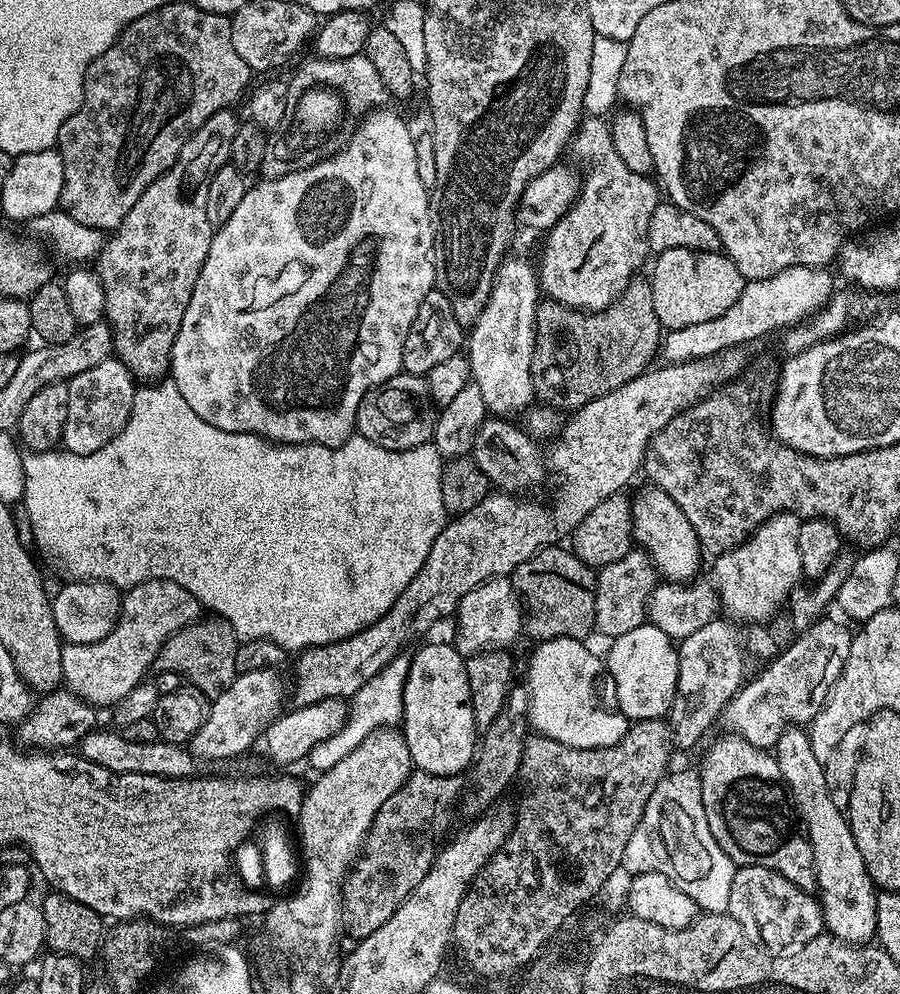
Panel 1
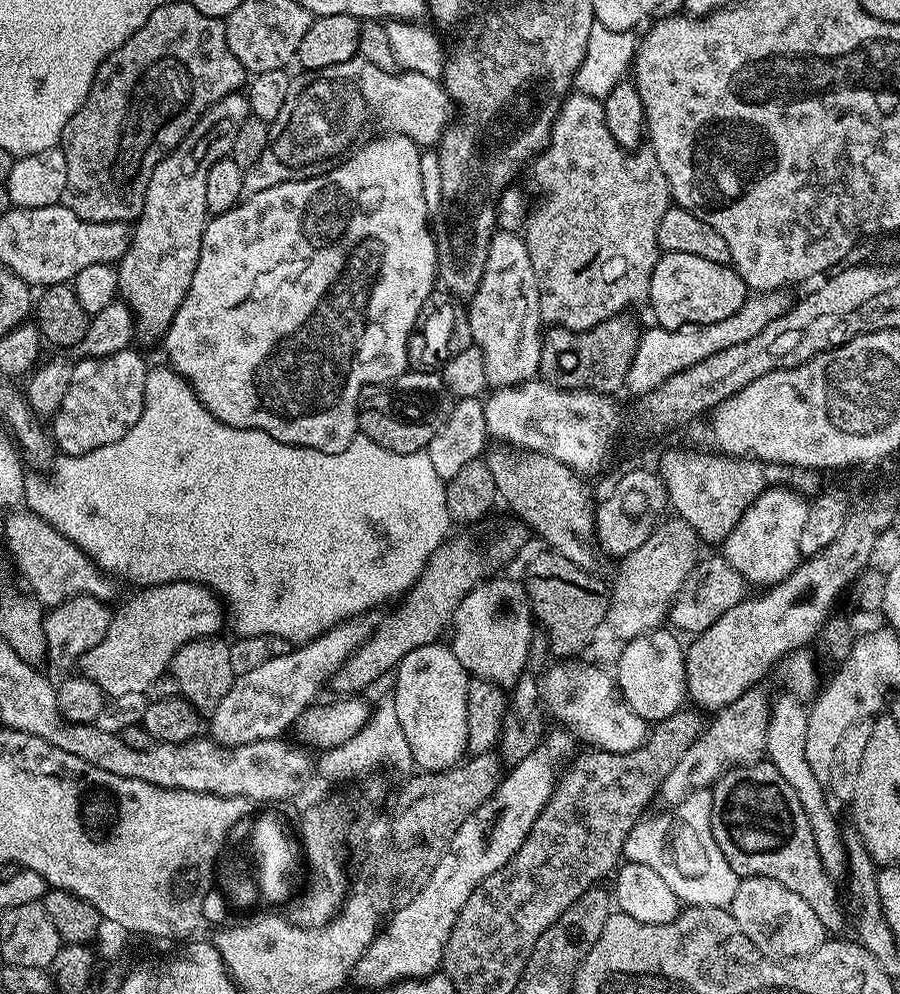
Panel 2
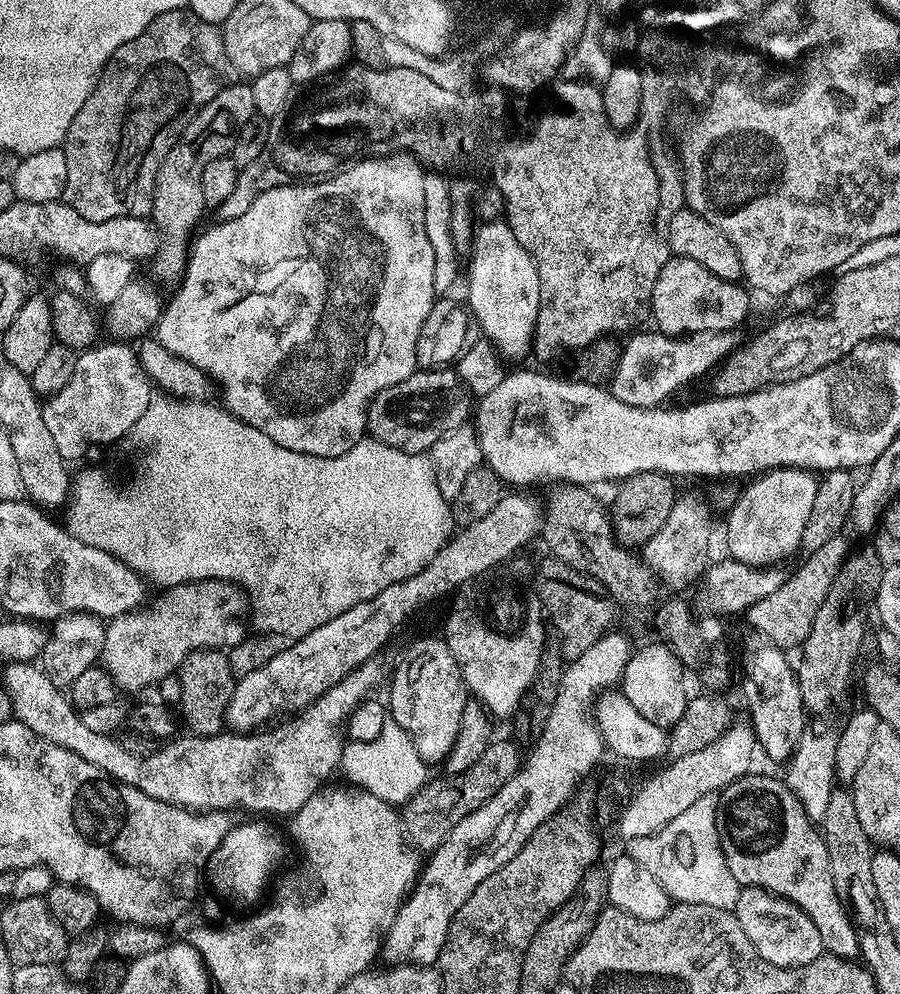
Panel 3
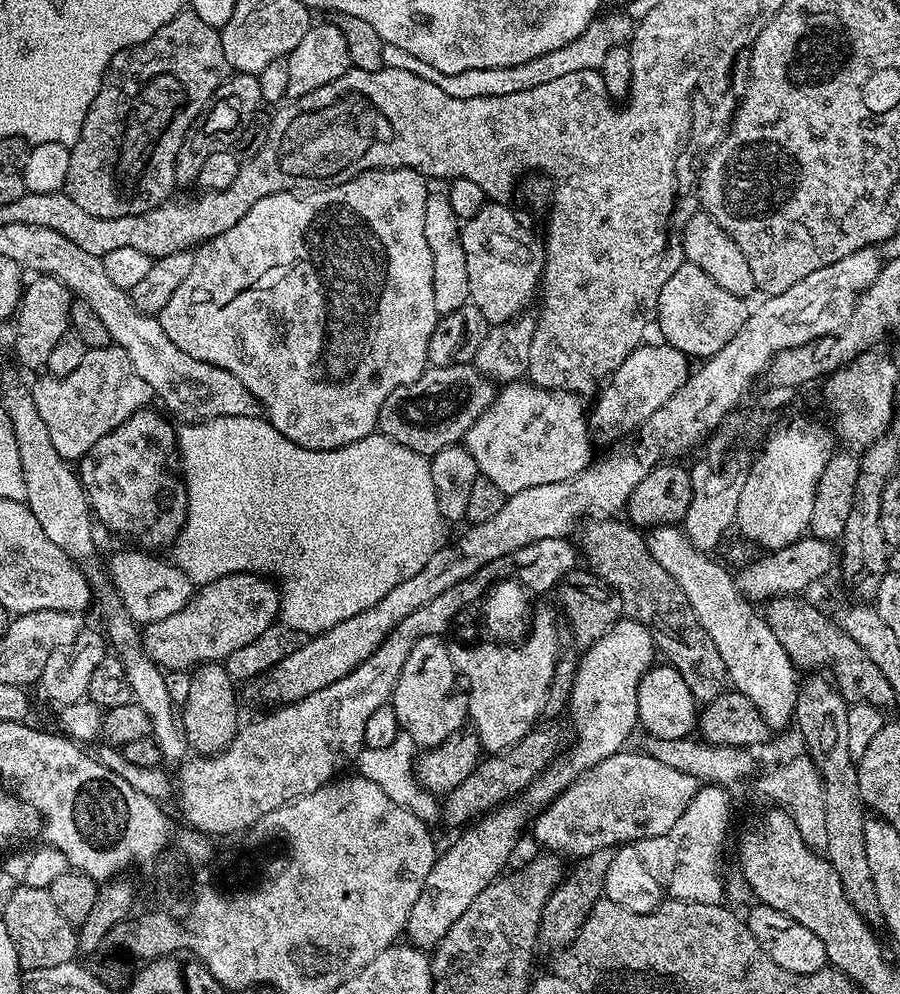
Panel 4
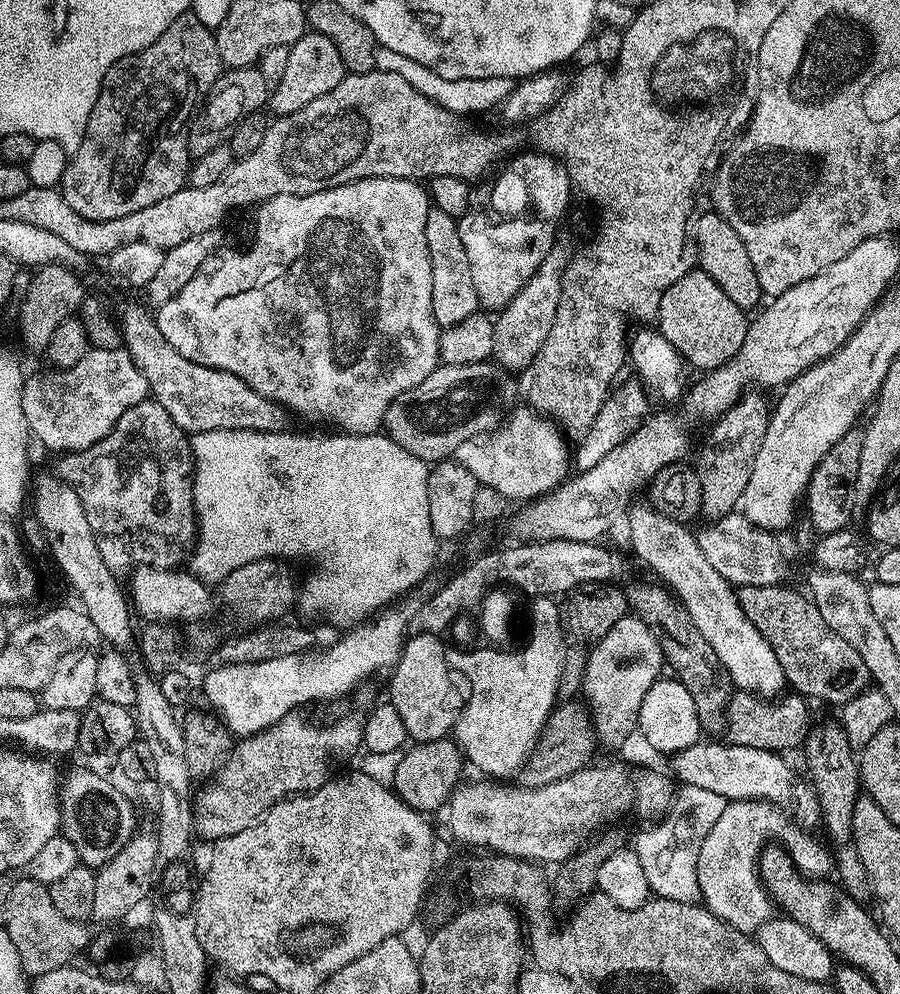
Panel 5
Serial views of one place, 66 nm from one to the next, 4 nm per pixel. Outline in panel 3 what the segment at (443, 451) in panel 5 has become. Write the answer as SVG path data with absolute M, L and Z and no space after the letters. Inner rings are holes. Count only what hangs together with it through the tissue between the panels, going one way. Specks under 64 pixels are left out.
M418 370L406 382L398 382L386 390L382 390L368 402L367 435L371 439L382 442L391 448L403 452L427 453L450 430L469 423L470 413L474 408L474 400L460 383L459 376L452 370Z

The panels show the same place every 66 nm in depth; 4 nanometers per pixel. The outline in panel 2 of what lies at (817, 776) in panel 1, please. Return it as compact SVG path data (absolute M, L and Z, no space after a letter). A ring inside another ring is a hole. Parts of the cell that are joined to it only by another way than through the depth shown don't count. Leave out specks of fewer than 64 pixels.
M783 694L777 700L773 699L768 714L768 729L766 730L766 760L774 765L778 774L794 786L794 794L798 794L798 802L802 802L802 810L810 818L810 830L814 830L814 846L818 846L818 858L822 858L822 866L834 878L845 875L848 866L848 855L844 849L842 827L832 813L833 805L826 795L826 788L816 779L814 770L810 770L810 762L806 762L806 722L808 708L797 697Z

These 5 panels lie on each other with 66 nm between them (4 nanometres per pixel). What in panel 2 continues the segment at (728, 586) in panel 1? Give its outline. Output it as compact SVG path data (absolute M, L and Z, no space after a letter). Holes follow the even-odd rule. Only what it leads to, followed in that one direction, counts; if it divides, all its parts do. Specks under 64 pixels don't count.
M787 486L767 488L742 514L742 518L722 541L724 560L749 585L771 586L782 582L801 562L798 541L806 522L809 501Z

